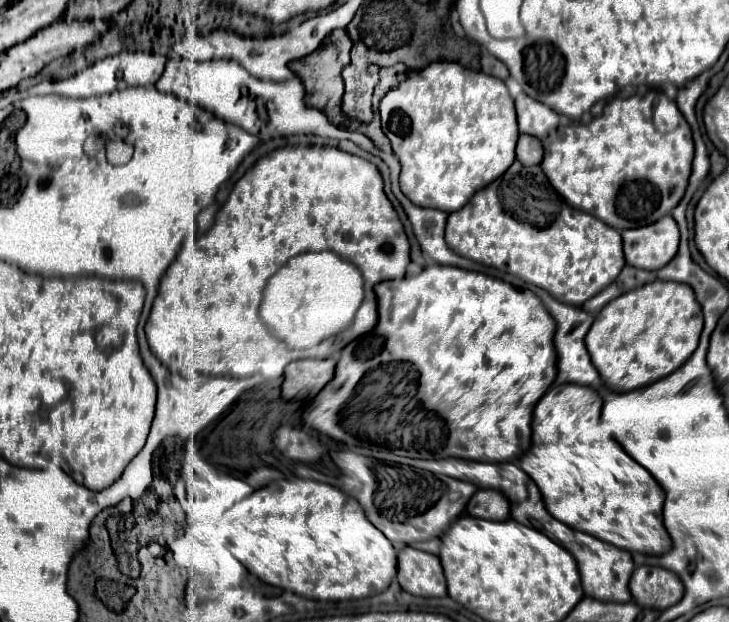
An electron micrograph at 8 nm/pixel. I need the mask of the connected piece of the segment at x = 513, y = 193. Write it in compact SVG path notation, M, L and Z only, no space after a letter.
M515 162L501 178L481 188L463 208L449 214L445 240L453 252L471 260L483 260L487 266L507 270L529 284L545 288L555 300L573 306L581 306L607 288L625 266L621 234L615 228L589 216L587 212L573 210L563 198L559 198L541 166L525 168L519 162Z

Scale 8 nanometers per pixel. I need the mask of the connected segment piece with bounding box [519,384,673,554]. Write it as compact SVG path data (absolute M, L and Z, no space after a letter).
M565 384L559 394L549 390L533 410L533 444L529 452L523 454L519 466L539 486L545 508L553 518L569 524L573 530L591 534L627 552L665 554L673 548L673 544L663 526L663 488L641 464L631 460L631 456L613 438L601 432L601 404L601 396L591 386Z

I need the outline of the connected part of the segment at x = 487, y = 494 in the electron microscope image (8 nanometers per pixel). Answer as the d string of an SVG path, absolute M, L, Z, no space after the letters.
M477 490L467 504L467 512L485 520L505 520L511 514L509 500L497 490Z

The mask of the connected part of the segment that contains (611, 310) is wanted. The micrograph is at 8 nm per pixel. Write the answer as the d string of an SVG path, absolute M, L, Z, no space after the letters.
M655 280L611 300L595 318L585 346L603 382L617 392L629 392L649 386L685 364L699 344L701 328L703 312L693 288Z

